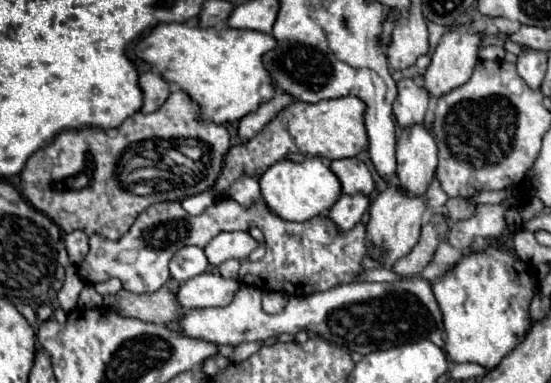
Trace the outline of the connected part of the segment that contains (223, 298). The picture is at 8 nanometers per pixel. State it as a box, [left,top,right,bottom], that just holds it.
[176,272,238,310]

